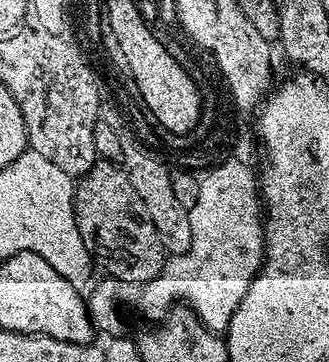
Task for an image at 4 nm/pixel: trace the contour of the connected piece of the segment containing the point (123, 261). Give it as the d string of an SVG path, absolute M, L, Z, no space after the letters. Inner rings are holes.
M102 159L93 164L76 182L73 210L90 258L96 264L98 261L108 276L126 286L143 287L161 274L167 260L165 248L161 246L155 223L151 223L151 215L147 215L147 207L135 195L135 187L131 187L131 179L120 164Z

